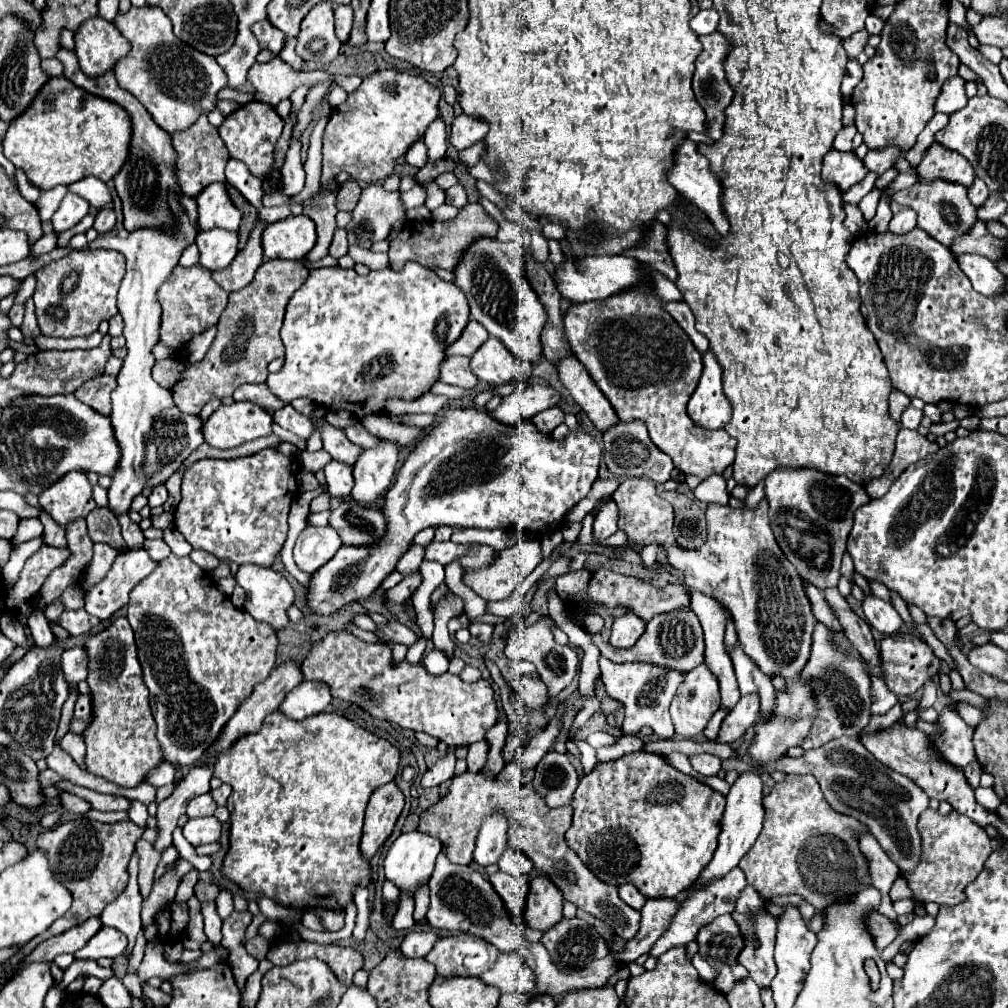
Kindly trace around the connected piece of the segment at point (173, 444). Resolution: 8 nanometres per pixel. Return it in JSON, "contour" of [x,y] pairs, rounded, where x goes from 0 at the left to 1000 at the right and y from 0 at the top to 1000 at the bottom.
{"contour":[[[173,189],[167,191],[167,203],[173,215],[173,223],[169,227],[133,227],[125,237],[111,233],[107,235],[107,241],[99,241],[99,235],[89,241],[89,247],[115,247],[125,255],[125,273],[119,281],[117,307],[123,316],[127,352],[117,370],[117,384],[111,388],[109,412],[113,434],[121,443],[121,455],[117,459],[115,469],[111,471],[111,481],[107,485],[107,503],[113,509],[127,507],[131,495],[139,491],[143,483],[155,483],[159,479],[165,479],[165,475],[179,463],[179,459],[202,439],[198,428],[198,412],[181,410],[173,402],[171,390],[157,382],[149,372],[153,362],[153,354],[149,348],[157,340],[159,324],[159,301],[155,297],[155,289],[177,263],[181,249],[190,243],[196,233],[187,211],[181,207],[179,195]]]}

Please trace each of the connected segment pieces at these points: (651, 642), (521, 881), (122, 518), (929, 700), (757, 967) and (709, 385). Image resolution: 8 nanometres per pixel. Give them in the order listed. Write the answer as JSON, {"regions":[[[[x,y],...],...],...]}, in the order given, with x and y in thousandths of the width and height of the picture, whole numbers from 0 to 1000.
{"regions":[[[[665,606],[647,612],[641,618],[641,626],[637,628],[635,636],[631,636],[629,642],[625,644],[611,644],[605,638],[599,638],[593,630],[587,630],[587,636],[593,640],[595,648],[609,656],[609,658],[623,658],[623,656],[635,656],[635,658],[647,658],[647,660],[657,660],[661,664],[673,664],[677,668],[683,668],[690,660],[698,658],[698,640],[696,640],[696,620],[688,608],[681,606]]],[[[492,864],[484,872],[490,878],[490,882],[494,884],[494,888],[500,892],[504,904],[508,908],[516,910],[520,906],[520,896],[522,896],[522,888],[524,888],[524,870],[522,868],[506,870],[504,866]]],[[[127,509],[115,511],[119,523],[121,523],[121,533],[125,537],[125,543],[127,545],[141,545],[143,541],[143,531],[141,531],[141,525],[139,521],[131,519]]],[[[923,672],[923,676],[917,680],[915,684],[915,693],[913,693],[913,699],[915,701],[925,701],[927,695],[929,695],[929,688],[931,688],[931,678],[927,672]]],[[[740,878],[740,882],[736,882],[736,886],[732,890],[732,896],[730,896],[730,902],[728,902],[726,910],[732,916],[732,920],[736,924],[736,930],[740,934],[740,939],[732,947],[732,955],[742,961],[748,975],[752,975],[754,979],[762,979],[764,973],[770,967],[770,957],[768,957],[770,914],[768,914],[768,910],[764,910],[764,906],[760,906],[760,902],[756,902],[756,898],[760,898],[760,892],[756,892],[750,886],[750,882]]],[[[704,348],[698,350],[698,368],[683,398],[683,412],[698,426],[716,426],[726,414],[726,404],[716,390],[716,366]]]]}

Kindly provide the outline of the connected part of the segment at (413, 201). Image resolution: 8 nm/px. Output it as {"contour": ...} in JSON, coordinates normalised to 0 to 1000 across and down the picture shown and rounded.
{"contour":[[[415,184],[415,186],[411,186],[411,188],[403,189],[403,191],[399,191],[399,201],[403,203],[403,207],[409,207],[409,205],[419,203],[419,201],[421,201],[421,195],[423,195],[421,186]]]}

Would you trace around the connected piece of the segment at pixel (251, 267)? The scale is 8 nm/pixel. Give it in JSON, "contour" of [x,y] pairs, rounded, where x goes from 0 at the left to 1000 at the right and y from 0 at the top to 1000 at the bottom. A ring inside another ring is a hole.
{"contour":[[[256,219],[248,231],[248,239],[244,241],[244,245],[232,255],[232,259],[224,267],[214,269],[210,273],[212,279],[226,291],[242,287],[250,279],[258,261],[262,259],[262,249],[260,249],[260,239],[258,239],[260,229],[262,229],[262,221]]]}

